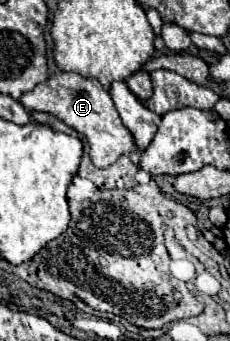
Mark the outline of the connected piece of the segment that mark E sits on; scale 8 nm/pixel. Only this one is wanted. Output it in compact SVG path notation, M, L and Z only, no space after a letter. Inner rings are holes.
M56 72L34 90L20 94L18 102L30 112L48 112L74 128L78 134L86 136L90 144L90 160L96 168L108 168L116 162L116 158L120 158L120 154L136 150L136 146L132 146L132 134L128 134L120 122L110 94L94 78L82 78L74 72Z

